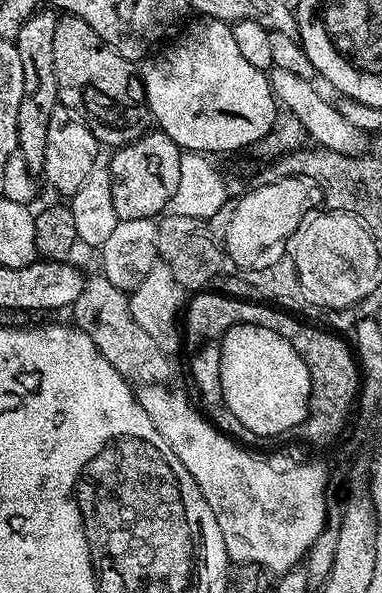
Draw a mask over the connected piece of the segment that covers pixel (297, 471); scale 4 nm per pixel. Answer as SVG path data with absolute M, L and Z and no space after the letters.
M142 385L137 392L139 404L209 502L209 510L221 526L221 538L225 538L228 561L260 564L271 574L291 571L327 524L326 466L287 452L250 452L250 447L219 431L194 403L167 387L171 386Z

